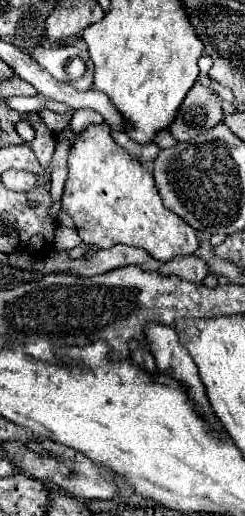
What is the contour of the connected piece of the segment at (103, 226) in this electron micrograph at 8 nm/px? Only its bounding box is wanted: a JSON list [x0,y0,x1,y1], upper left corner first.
[62,124,198,262]

